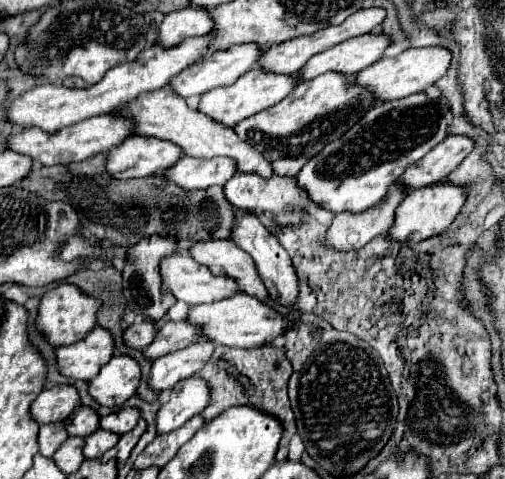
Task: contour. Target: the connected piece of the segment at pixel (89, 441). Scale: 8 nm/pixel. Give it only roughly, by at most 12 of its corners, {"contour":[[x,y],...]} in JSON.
{"contour":[[98,430],[86,438],[84,456],[102,458],[116,446],[118,434]]}

